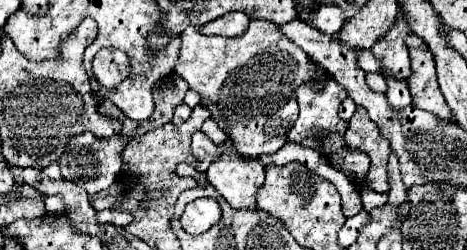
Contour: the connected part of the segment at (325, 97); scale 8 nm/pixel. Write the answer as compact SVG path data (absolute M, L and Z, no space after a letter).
M318 77L318 81L300 85L300 89L296 89L296 95L298 95L298 105L300 105L300 115L288 133L288 141L302 143L306 147L320 151L324 157L328 157L328 161L334 167L362 179L368 173L370 159L364 153L358 153L354 149L344 149L342 135L344 135L348 123L338 117L338 107L348 97L348 93L344 93L344 89L340 89L340 85L336 85L336 81L332 77Z

